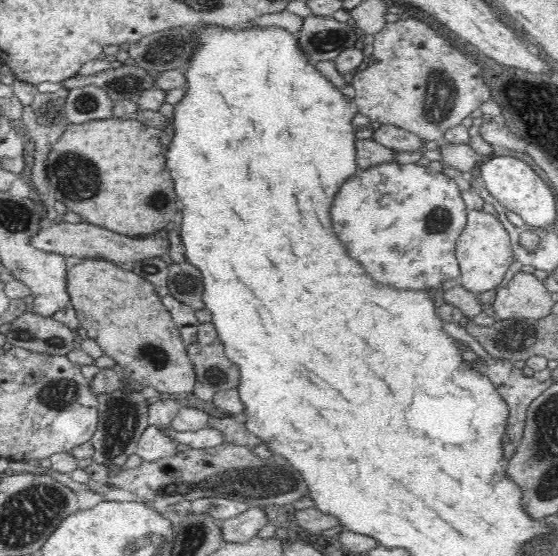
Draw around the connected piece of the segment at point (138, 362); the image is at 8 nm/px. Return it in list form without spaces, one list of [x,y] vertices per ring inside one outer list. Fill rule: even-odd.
[[[84,255],[68,260],[64,286],[79,327],[100,346],[104,355],[116,361],[116,368],[126,373],[131,385],[150,386],[170,396],[192,393],[195,375],[190,358],[153,283],[134,271],[118,267],[103,255]]]

